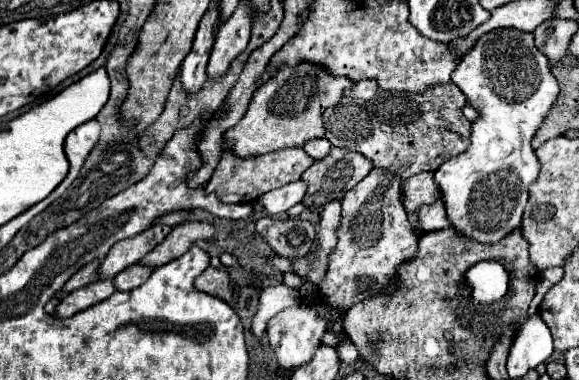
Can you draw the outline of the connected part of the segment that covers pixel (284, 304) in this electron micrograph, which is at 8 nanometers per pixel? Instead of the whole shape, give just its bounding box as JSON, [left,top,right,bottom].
[252,282,300,338]

